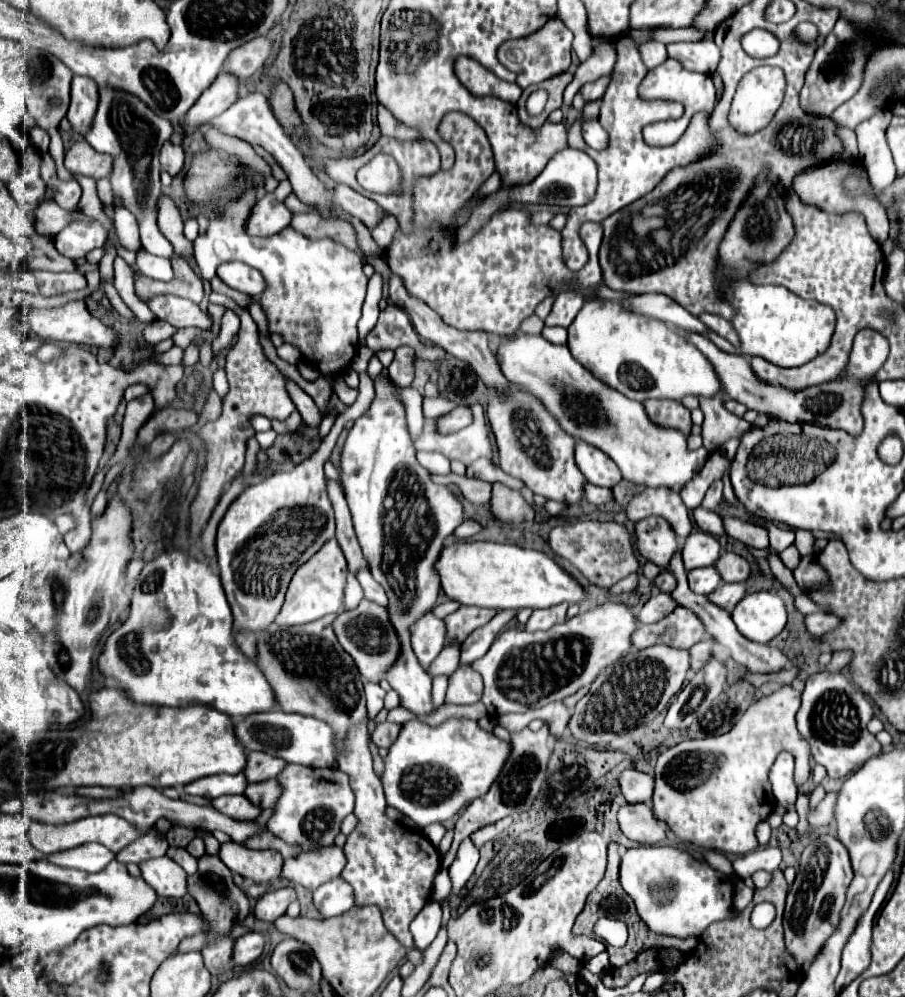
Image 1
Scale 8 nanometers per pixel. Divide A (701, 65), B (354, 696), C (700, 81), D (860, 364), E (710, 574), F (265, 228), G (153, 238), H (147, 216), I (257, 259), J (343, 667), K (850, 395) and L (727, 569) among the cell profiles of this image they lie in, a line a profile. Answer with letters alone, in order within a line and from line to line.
A
B J
C
D K
E
F
G H
I
L

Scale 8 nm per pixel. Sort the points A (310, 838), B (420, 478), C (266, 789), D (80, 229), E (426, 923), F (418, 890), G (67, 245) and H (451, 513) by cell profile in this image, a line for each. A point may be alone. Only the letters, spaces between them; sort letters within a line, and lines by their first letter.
A
B H
C
D G
E
F

